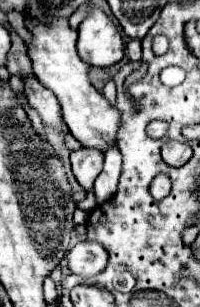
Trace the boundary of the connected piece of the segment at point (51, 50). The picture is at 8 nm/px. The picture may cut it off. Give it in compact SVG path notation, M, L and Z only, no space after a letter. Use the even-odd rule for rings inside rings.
M26 18L26 28L32 32L32 46L28 48L28 56L32 60L34 76L44 88L52 90L62 104L62 118L70 134L84 148L96 148L100 152L106 152L108 148L116 146L120 130L120 110L112 106L106 96L102 96L102 92L98 92L90 84L90 66L78 56L78 34L70 30L68 20L56 20L52 26L44 26L36 20Z

